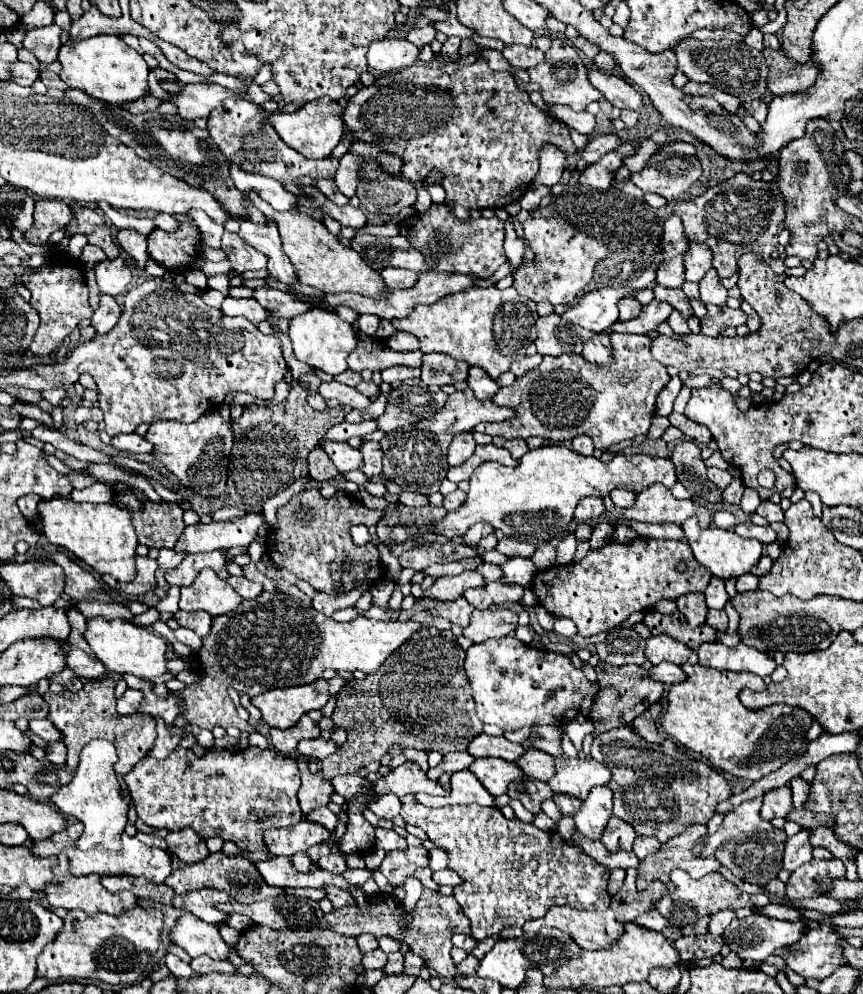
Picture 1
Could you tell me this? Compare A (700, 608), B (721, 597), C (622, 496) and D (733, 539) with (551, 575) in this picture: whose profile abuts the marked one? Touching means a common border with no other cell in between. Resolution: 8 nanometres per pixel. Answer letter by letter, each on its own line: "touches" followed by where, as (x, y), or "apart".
A: touches (689, 593)
B: touches (708, 583)
C: apart
D: touches (696, 560)

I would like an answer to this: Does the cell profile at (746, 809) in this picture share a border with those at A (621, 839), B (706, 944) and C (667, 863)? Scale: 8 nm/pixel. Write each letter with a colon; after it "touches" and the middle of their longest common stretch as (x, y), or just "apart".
A: apart
B: apart
C: touches (712, 857)

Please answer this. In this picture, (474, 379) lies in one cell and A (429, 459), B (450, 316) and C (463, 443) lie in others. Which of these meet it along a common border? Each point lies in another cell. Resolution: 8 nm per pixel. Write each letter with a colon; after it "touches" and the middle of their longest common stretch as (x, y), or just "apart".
A: touches (476, 396)
B: touches (484, 371)
C: apart

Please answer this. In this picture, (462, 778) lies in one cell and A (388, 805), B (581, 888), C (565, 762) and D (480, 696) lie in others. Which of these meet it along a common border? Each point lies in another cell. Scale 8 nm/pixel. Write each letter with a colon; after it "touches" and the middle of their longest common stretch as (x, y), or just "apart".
A: apart
B: touches (482, 805)
C: apart
D: apart

